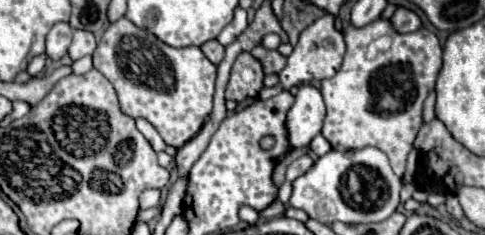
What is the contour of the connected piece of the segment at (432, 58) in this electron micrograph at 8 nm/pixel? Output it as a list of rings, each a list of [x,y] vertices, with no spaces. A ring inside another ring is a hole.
[[[384,19],[362,29],[348,27],[344,41],[346,55],[340,71],[324,79],[320,87],[328,109],[322,135],[332,149],[338,151],[362,149],[368,145],[382,149],[394,173],[402,179],[412,141],[422,125],[424,101],[434,89],[436,75],[442,67],[440,41],[426,29],[400,35],[390,27],[390,21]]]

